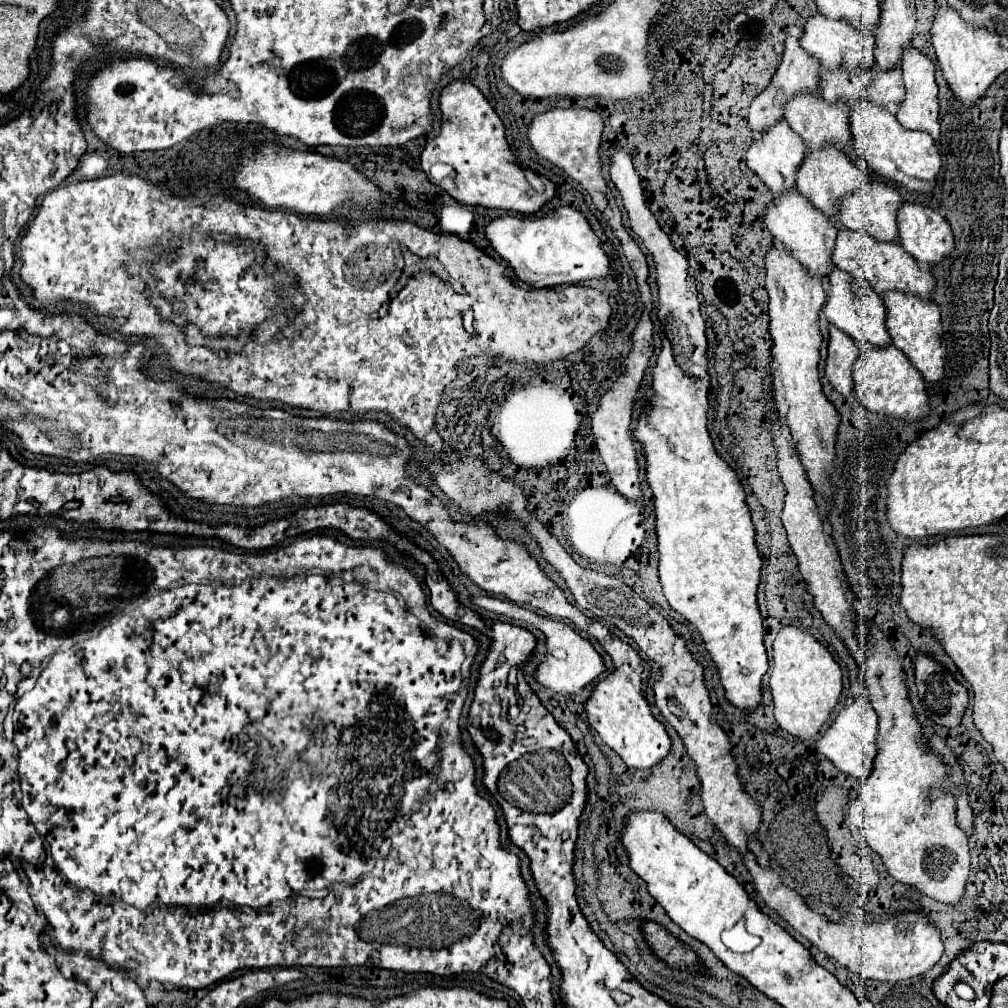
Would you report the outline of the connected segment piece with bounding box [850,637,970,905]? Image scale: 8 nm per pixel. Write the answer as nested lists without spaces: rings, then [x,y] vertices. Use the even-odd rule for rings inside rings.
[[[888,639],[872,641],[866,661],[866,683],[878,713],[878,757],[868,783],[850,807],[850,821],[862,831],[868,847],[876,851],[886,871],[918,893],[956,905],[970,873],[970,847],[956,825],[956,799],[942,787],[948,767],[920,743],[920,723],[908,699],[900,657]]]

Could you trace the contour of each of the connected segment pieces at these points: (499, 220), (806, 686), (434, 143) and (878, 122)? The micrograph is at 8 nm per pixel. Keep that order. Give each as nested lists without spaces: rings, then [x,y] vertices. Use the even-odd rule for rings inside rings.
[[[560,207],[546,217],[496,217],[484,227],[494,251],[508,263],[512,273],[530,287],[572,285],[584,279],[600,279],[610,273],[608,255],[600,247],[600,239],[588,225],[586,217],[572,209]]]
[[[788,625],[774,641],[770,689],[774,699],[774,717],[780,729],[808,741],[820,733],[832,709],[838,705],[842,693],[842,671],[826,647],[822,647],[812,635]]]
[[[454,79],[440,91],[438,101],[442,113],[440,133],[426,143],[420,155],[420,167],[428,173],[434,163],[446,163],[456,175],[441,181],[431,180],[434,184],[460,203],[516,211],[522,215],[536,213],[556,195],[556,185],[550,179],[540,177],[534,181],[530,173],[516,163],[504,137],[504,125],[478,87],[464,79]]]
[[[858,99],[850,109],[850,129],[858,155],[868,161],[876,175],[896,181],[910,191],[930,193],[934,189],[942,159],[934,139],[928,133],[900,127],[894,113],[890,113],[886,107],[880,107],[878,103],[872,103],[870,99]]]

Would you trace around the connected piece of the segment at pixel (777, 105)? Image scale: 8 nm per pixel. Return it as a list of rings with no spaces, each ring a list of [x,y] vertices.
[[[788,35],[786,41],[784,41],[784,55],[782,55],[782,63],[778,65],[776,73],[772,75],[772,81],[770,85],[758,93],[752,103],[750,103],[750,113],[748,113],[748,125],[752,127],[752,131],[764,131],[768,129],[770,125],[774,125],[776,121],[784,119],[782,117],[782,109],[784,109],[784,103],[796,95],[796,93],[816,93],[818,91],[818,75],[820,75],[820,63],[818,59],[812,59],[812,55],[808,55],[800,43],[798,43],[798,37],[794,35]]]

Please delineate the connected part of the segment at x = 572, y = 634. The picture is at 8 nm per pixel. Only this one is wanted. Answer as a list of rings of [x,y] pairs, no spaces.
[[[476,597],[476,599],[472,599],[472,603],[480,609],[486,609],[486,611],[492,611],[492,613],[498,613],[498,615],[506,615],[512,621],[530,623],[538,631],[544,633],[544,637],[546,637],[546,657],[538,663],[538,667],[534,671],[534,679],[540,685],[544,685],[548,689],[554,689],[556,693],[562,693],[562,695],[572,695],[572,693],[580,691],[582,687],[586,687],[592,679],[596,679],[604,671],[602,657],[594,651],[590,641],[580,637],[570,625],[566,625],[562,621],[548,619],[548,617],[540,617],[532,609],[520,607],[512,601],[502,601],[498,597]]]

